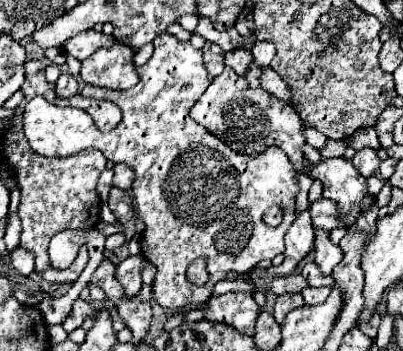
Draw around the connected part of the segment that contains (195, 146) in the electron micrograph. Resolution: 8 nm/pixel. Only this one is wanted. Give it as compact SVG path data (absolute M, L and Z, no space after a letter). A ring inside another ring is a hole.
M163 32L155 40L155 52L143 66L137 68L139 82L131 90L105 90L99 86L85 86L83 96L93 100L109 100L115 102L121 112L123 120L111 132L101 132L91 116L79 108L59 108L47 102L43 96L29 100L25 108L25 126L23 132L31 144L31 148L47 158L63 158L79 154L87 148L97 148L105 154L107 160L117 164L127 164L135 172L135 180L131 184L131 192L135 198L137 216L145 222L145 232L141 234L141 254L157 268L153 280L153 298L159 306L169 308L173 312L185 312L185 308L197 308L213 292L213 286L219 280L225 280L229 272L245 274L251 272L261 260L275 258L285 250L285 234L295 220L295 198L299 192L297 174L299 170L289 162L287 154L281 148L269 148L267 152L249 158L235 154L227 144L219 142L217 136L207 132L203 126L195 124L189 116L191 106L201 98L205 86L209 86L209 74L203 66L201 50L195 50L189 42L181 42L175 36ZM269 206L281 206L285 210L283 222L277 228L267 226L261 216ZM207 258L209 268L209 282L205 286L195 286L187 280L185 270L187 266L197 260Z

